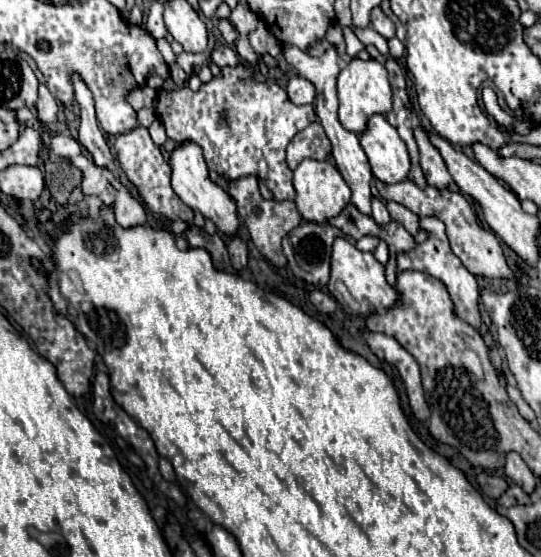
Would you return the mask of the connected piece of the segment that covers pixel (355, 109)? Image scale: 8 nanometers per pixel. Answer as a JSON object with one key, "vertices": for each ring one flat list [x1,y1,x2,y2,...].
{"vertices":[[353,59,347,67,343,67,337,79,337,91,339,91,339,121,347,131,355,135,361,135,367,129,367,121,371,115,375,113,385,115,391,111,391,105,393,105,387,71,375,59,371,61]]}

